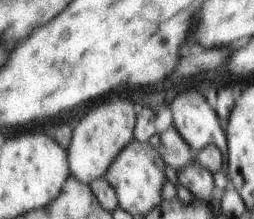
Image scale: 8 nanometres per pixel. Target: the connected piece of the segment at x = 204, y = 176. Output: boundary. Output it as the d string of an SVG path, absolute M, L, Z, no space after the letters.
M196 157L184 168L177 171L177 179L179 184L192 192L194 197L205 203L210 202L215 187L213 174L207 168L204 168L196 160Z

